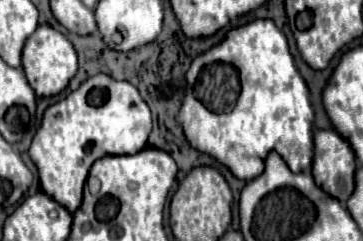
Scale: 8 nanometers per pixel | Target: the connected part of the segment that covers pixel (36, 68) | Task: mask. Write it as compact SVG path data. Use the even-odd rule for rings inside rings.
M39 26L27 38L27 44L23 48L23 72L39 98L57 96L67 88L69 80L77 74L77 52L61 32L57 32L51 26Z

